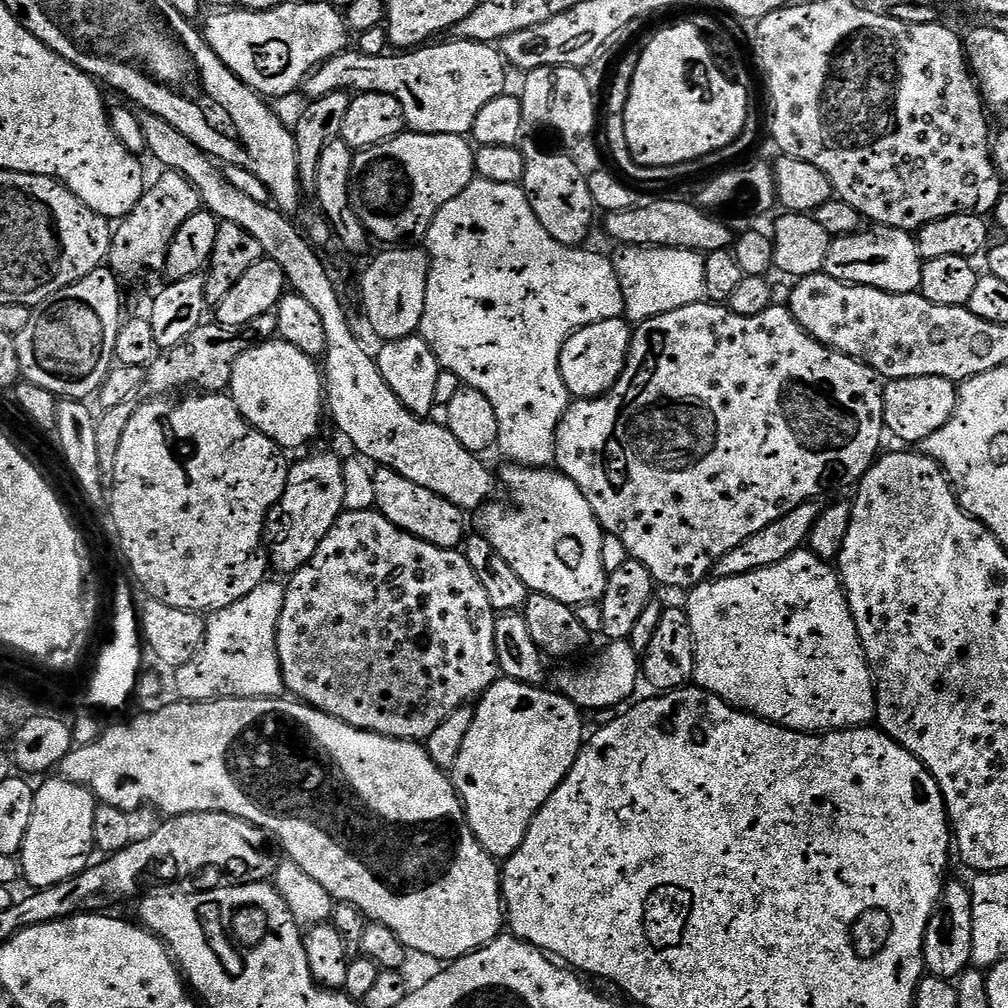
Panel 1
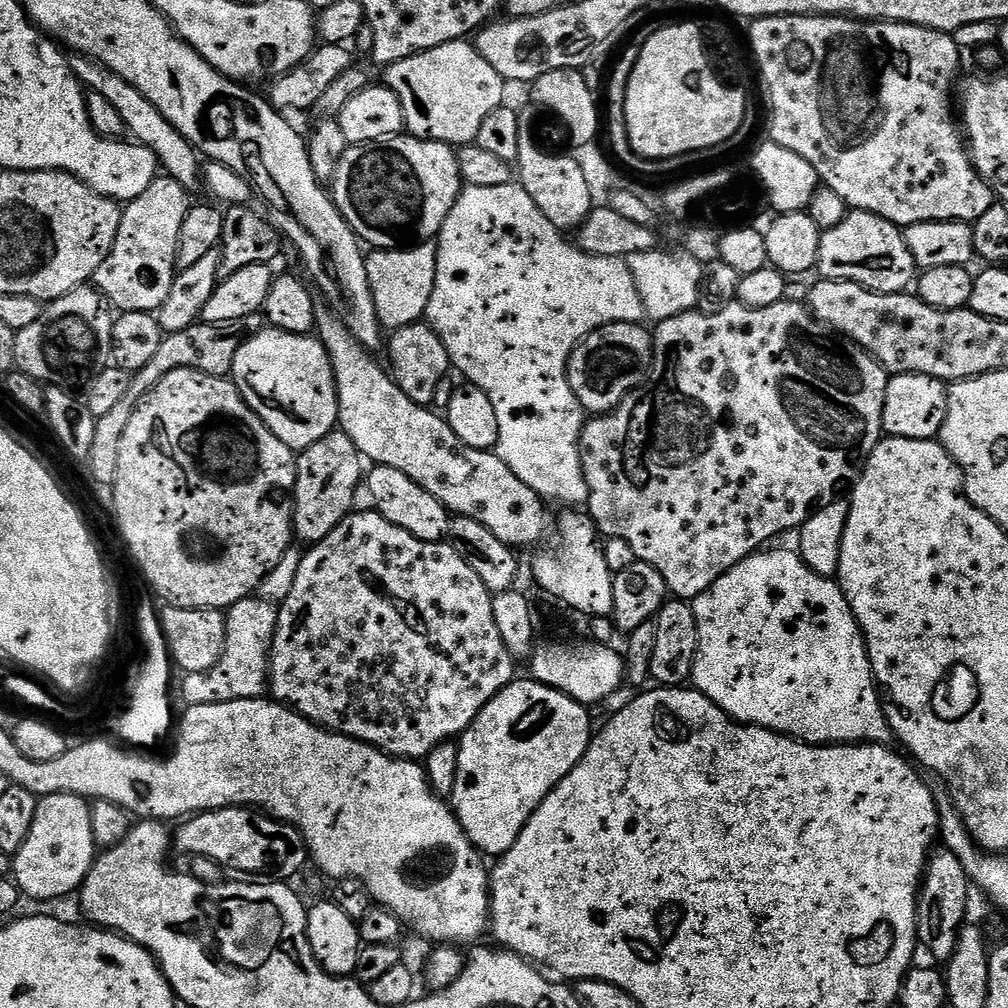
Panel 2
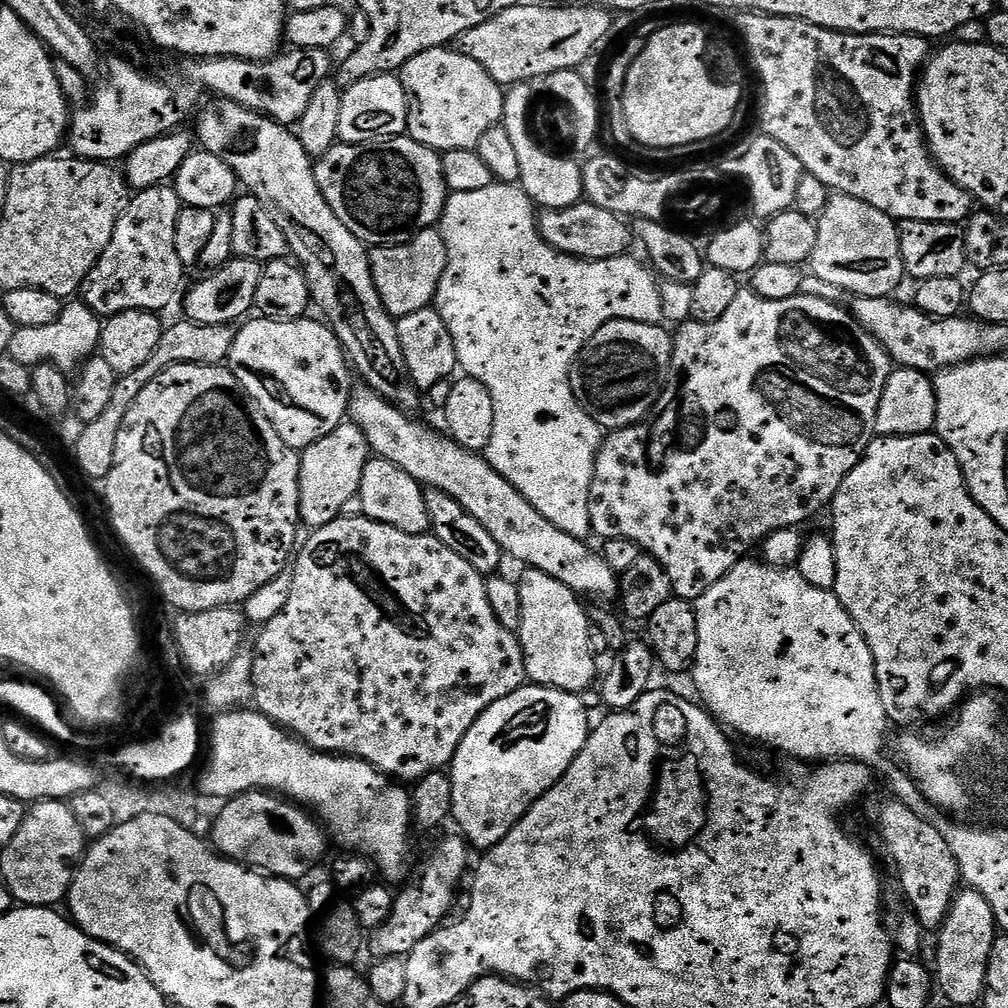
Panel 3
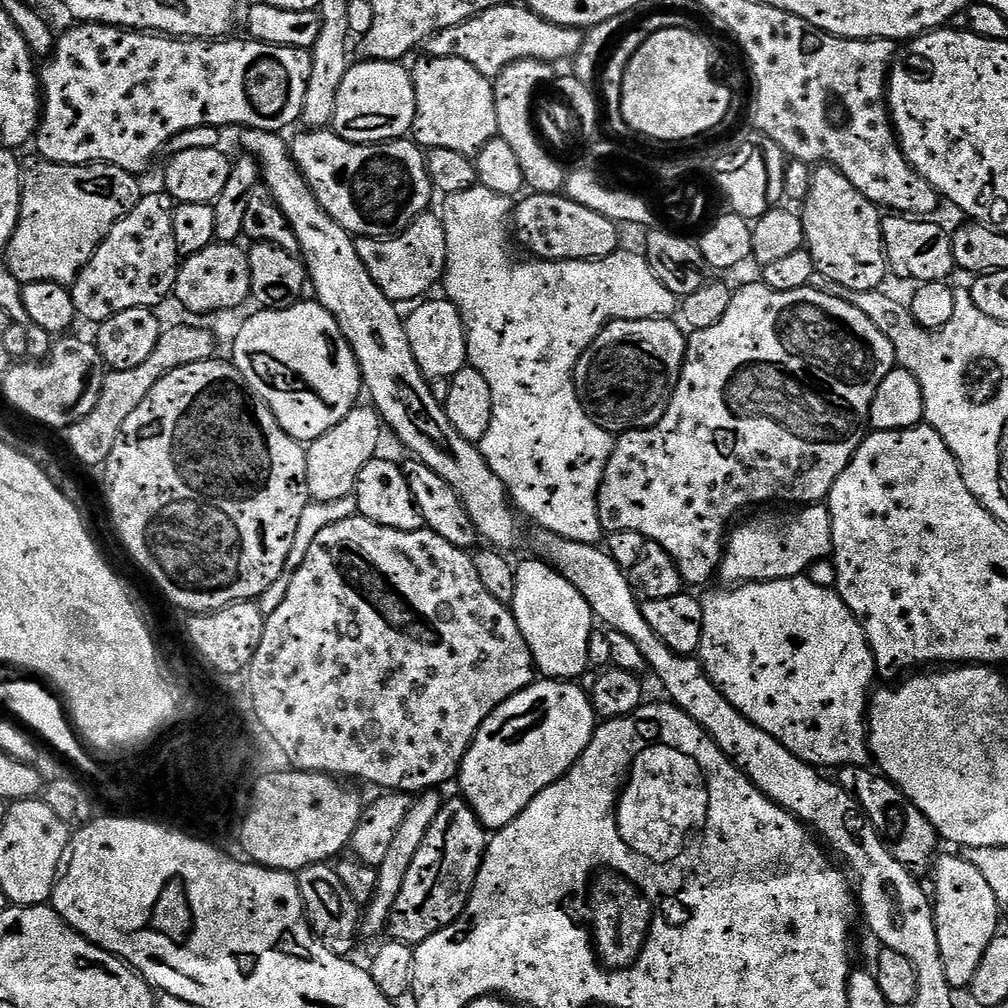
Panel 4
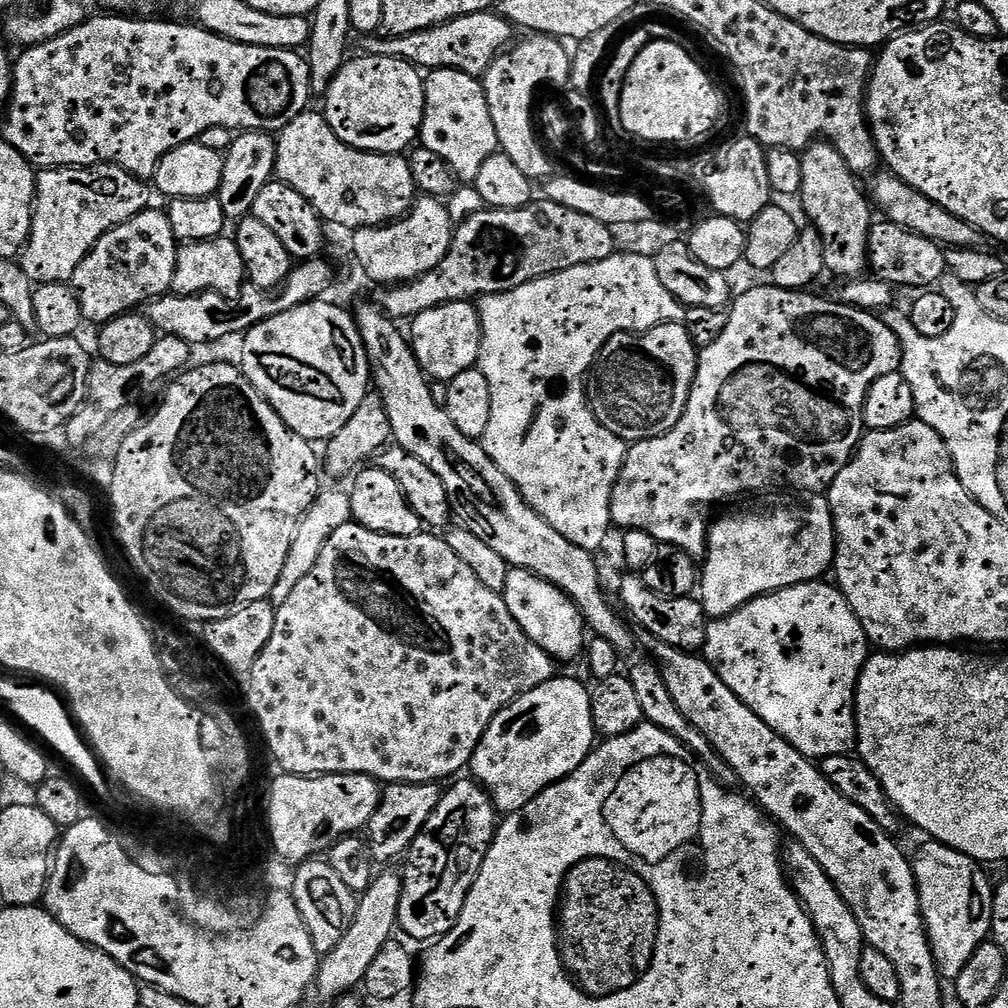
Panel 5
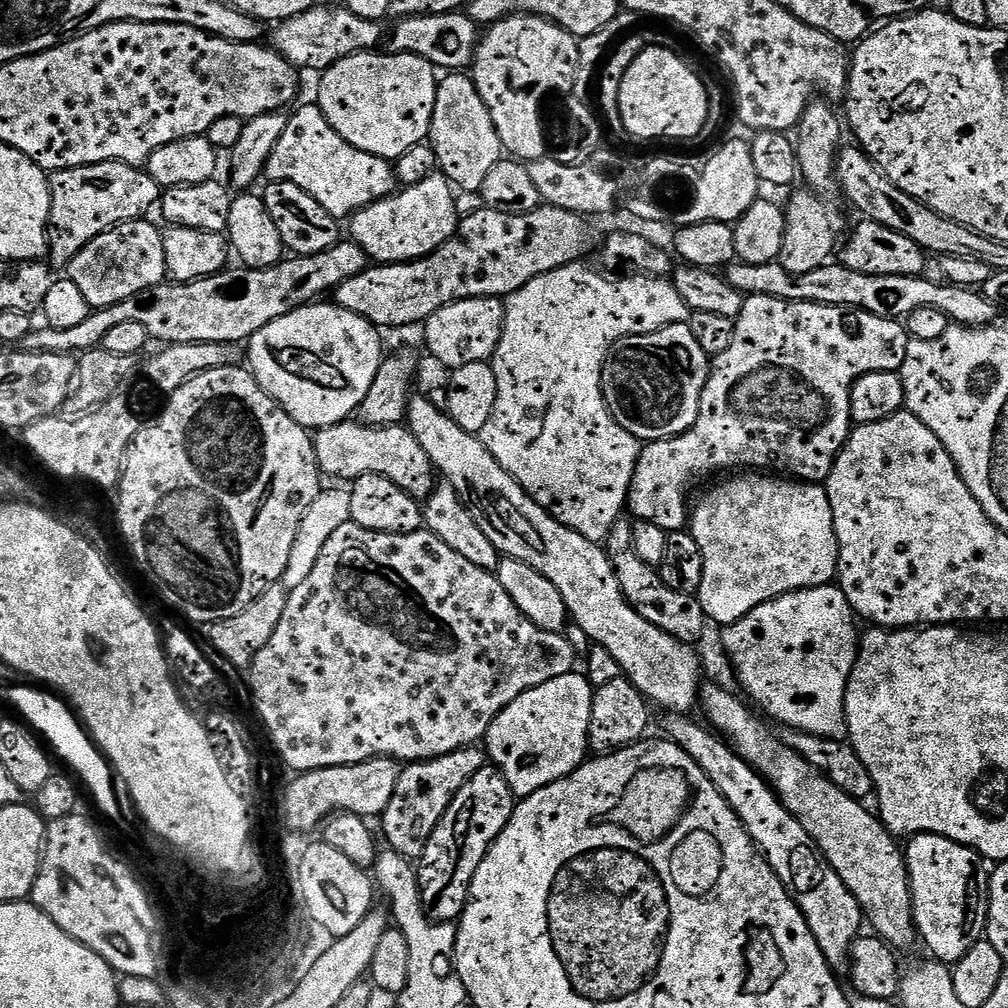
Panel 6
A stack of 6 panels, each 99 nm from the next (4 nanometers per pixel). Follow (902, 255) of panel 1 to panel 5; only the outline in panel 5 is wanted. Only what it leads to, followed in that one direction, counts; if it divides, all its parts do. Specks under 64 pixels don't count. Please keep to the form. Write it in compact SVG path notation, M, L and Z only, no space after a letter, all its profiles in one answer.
M813 142L803 149L802 190L798 203L812 219L811 227L820 233L824 244L824 267L829 273L843 278L856 278L868 268L868 231L874 217L869 197L860 189L857 173L850 170L846 158L833 144Z

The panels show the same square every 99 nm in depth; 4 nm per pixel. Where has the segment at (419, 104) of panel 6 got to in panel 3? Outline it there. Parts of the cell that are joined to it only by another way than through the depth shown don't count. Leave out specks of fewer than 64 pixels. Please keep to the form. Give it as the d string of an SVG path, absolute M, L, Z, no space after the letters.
M399 75L371 76L343 89L340 140L346 144L371 144L405 135L408 131L408 99Z

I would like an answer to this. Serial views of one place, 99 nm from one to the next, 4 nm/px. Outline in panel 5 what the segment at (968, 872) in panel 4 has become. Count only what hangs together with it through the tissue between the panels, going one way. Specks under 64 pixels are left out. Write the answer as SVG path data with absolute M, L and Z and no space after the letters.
M924 843L928 844L922 845L920 853L914 856L916 886L920 889L920 908L924 912L924 925L928 928L928 940L932 944L936 969L945 981L954 982L958 974L962 974L962 966L970 962L974 950L978 950L978 946L982 946L989 939L992 931L994 884L993 881L988 881L987 874L983 872L985 869L966 854L945 844Z

